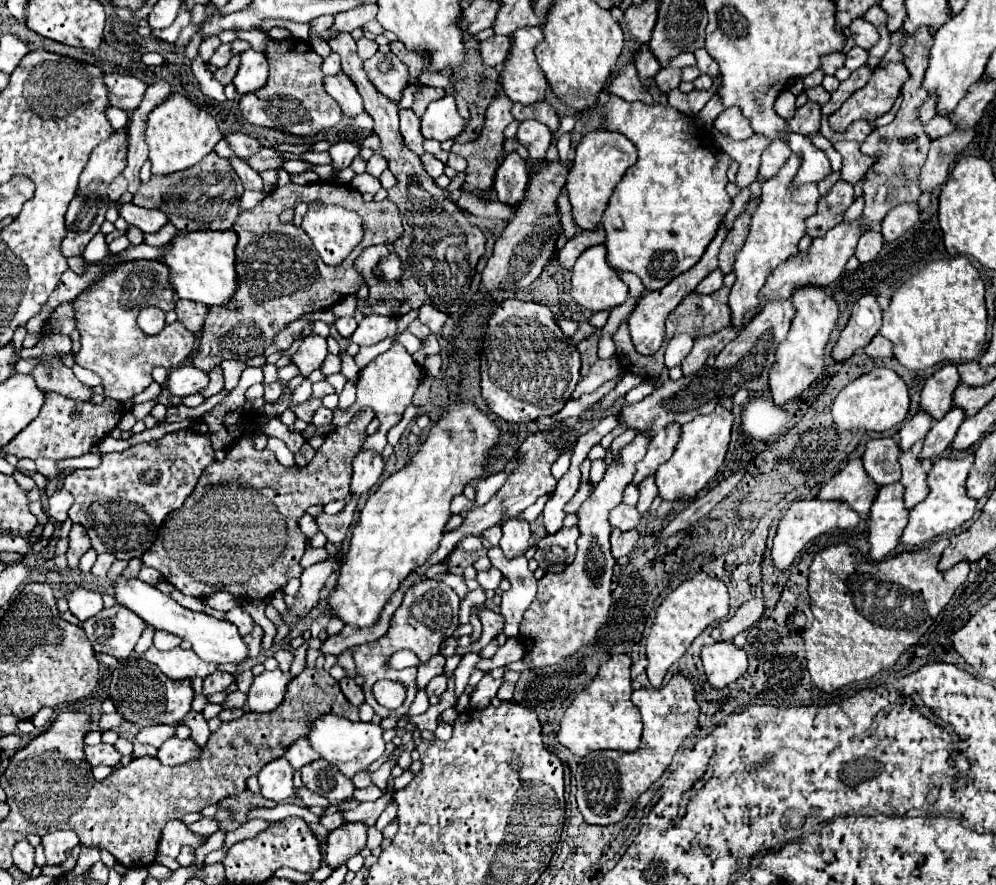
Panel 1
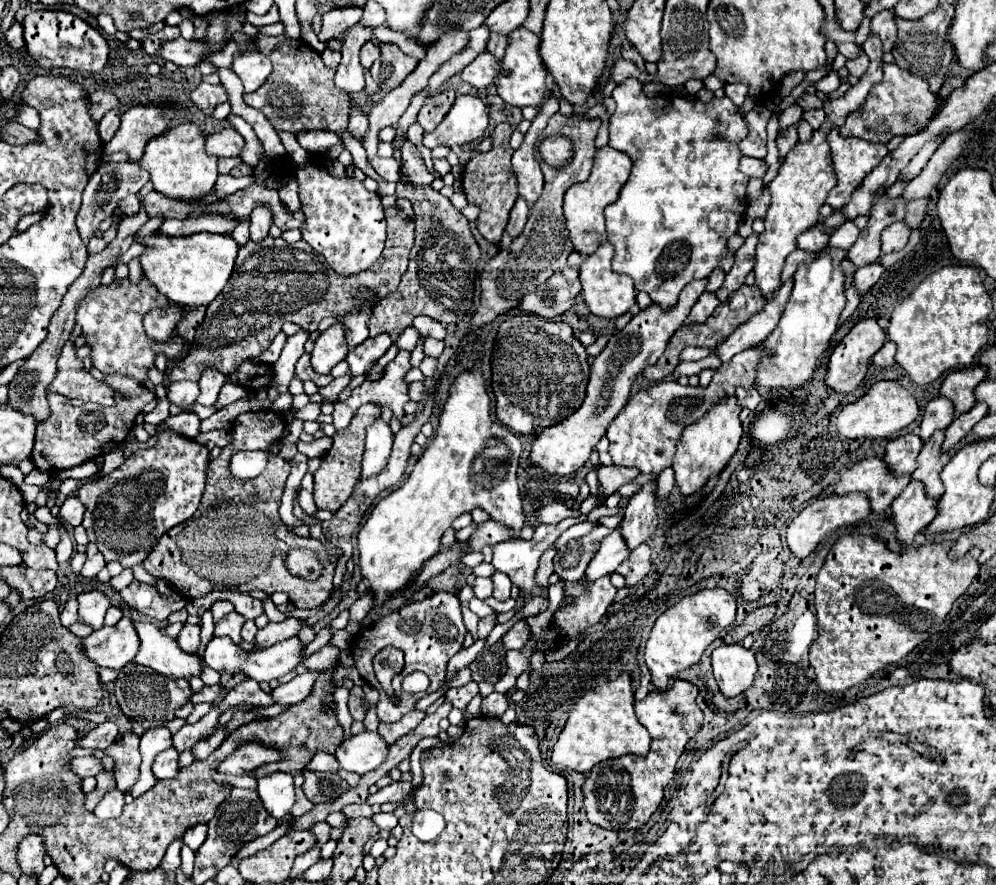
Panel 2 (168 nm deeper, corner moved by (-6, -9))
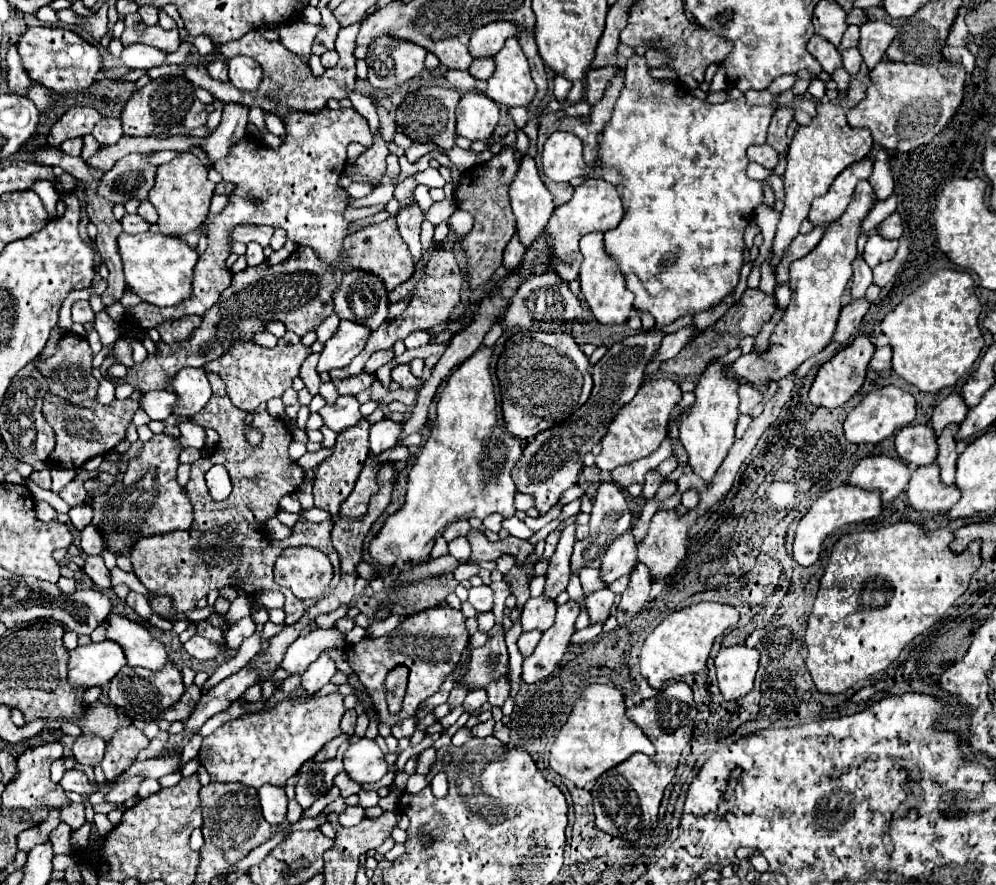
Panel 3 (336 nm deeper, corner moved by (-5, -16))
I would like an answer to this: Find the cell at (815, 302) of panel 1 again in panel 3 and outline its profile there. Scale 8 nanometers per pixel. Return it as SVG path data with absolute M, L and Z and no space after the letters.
M869 180L859 182L849 206L833 224L825 228L823 240L817 244L817 248L813 248L805 258L799 258L795 260L795 264L791 264L789 282L795 282L791 302L769 338L769 350L763 354L743 354L727 368L733 376L745 378L751 384L767 384L767 380L777 382L829 344L841 312L841 298L845 286L853 276L851 262L857 256L857 238L861 234L861 224L865 216L875 208L875 204L877 198Z

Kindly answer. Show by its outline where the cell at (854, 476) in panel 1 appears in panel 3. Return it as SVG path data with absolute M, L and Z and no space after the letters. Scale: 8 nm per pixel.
M889 456L863 458L849 476L849 484L865 490L881 490L883 504L893 502L911 478L911 470L901 460Z

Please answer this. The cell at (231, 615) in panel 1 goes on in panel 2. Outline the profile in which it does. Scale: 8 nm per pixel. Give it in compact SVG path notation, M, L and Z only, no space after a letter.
M230 613L228 617L224 617L222 621L216 623L214 635L220 635L220 637L222 637L222 635L228 635L234 643L242 643L240 631L242 631L244 623L246 623L244 615L240 615L240 613Z

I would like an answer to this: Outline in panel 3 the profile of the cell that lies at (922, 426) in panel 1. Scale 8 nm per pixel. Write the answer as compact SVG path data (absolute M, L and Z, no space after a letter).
M951 392L951 394L935 408L935 412L933 412L933 416L931 416L931 426L933 426L935 434L943 432L943 428L947 428L947 426L953 424L953 422L961 424L961 420L965 418L967 410L969 410L969 408L967 408L967 404L963 402L961 394L959 394L959 392Z

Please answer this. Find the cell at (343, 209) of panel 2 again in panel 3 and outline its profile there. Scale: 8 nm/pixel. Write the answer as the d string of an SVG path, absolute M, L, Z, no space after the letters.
M325 106L319 112L289 112L281 120L285 126L285 138L277 148L277 156L275 148L269 148L245 134L229 148L229 156L213 164L223 180L233 182L235 190L229 194L225 210L211 218L205 230L209 244L195 266L191 300L183 300L183 304L175 308L137 304L127 308L127 320L135 320L135 324L141 328L151 330L163 320L181 318L187 314L203 316L231 284L231 272L227 270L225 260L231 254L231 232L239 224L267 224L273 228L283 228L287 232L287 240L295 242L297 246L311 246L329 264L337 260L343 238L349 236L349 222L343 218L343 210L347 208L347 192L337 186L337 180L347 166L345 152L351 142L359 142L369 148L373 136L367 122L353 108L331 110Z

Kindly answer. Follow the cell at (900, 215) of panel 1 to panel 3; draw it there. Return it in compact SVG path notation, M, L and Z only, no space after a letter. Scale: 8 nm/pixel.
M871 236L869 240L867 240L867 244L865 244L865 262L871 266L871 268L875 268L877 264L881 264L881 262L887 262L887 260L891 260L893 256L895 256L895 252L897 252L897 240L885 240L885 238L881 238L881 236Z

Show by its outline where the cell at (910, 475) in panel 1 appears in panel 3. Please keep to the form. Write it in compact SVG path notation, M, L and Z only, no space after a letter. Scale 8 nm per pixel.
M951 424L943 430L943 434L939 436L939 456L937 456L937 464L941 468L941 480L945 484L955 482L955 464L957 464L957 440L955 440L955 432L959 430L959 424Z

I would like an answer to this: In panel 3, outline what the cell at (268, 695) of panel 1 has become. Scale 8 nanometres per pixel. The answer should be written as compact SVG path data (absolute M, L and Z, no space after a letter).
M323 652L323 654L319 656L319 660L315 660L315 662L301 674L301 686L303 686L309 694L315 694L315 692L319 692L319 690L333 678L335 672L337 672L335 662L329 658L327 652Z

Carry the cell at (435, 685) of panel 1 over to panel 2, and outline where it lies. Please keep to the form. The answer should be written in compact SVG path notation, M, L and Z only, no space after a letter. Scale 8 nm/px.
M468 683L468 685L464 685L464 687L452 687L452 689L448 689L446 691L446 699L454 705L454 707L458 707L458 709L466 709L466 705L468 705L468 701L474 697L478 693L478 683Z

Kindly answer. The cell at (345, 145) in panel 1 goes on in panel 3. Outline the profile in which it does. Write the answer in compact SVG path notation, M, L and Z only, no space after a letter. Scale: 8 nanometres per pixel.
M263 112L263 116L265 116L265 126L267 126L267 130L273 132L273 134L277 134L279 138L285 138L285 128L283 128L281 118L275 116L273 112Z

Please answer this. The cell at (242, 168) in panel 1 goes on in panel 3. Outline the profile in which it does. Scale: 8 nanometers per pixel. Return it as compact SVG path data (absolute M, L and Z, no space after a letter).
M247 244L247 266L259 266L265 262L265 254L263 254L263 248L259 244Z

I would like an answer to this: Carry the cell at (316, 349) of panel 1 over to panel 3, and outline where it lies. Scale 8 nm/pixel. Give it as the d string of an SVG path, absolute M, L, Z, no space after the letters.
M341 320L333 338L329 338L325 342L317 372L321 374L321 372L329 372L333 368L347 366L365 348L369 334L371 334L371 328L367 328L359 322Z

